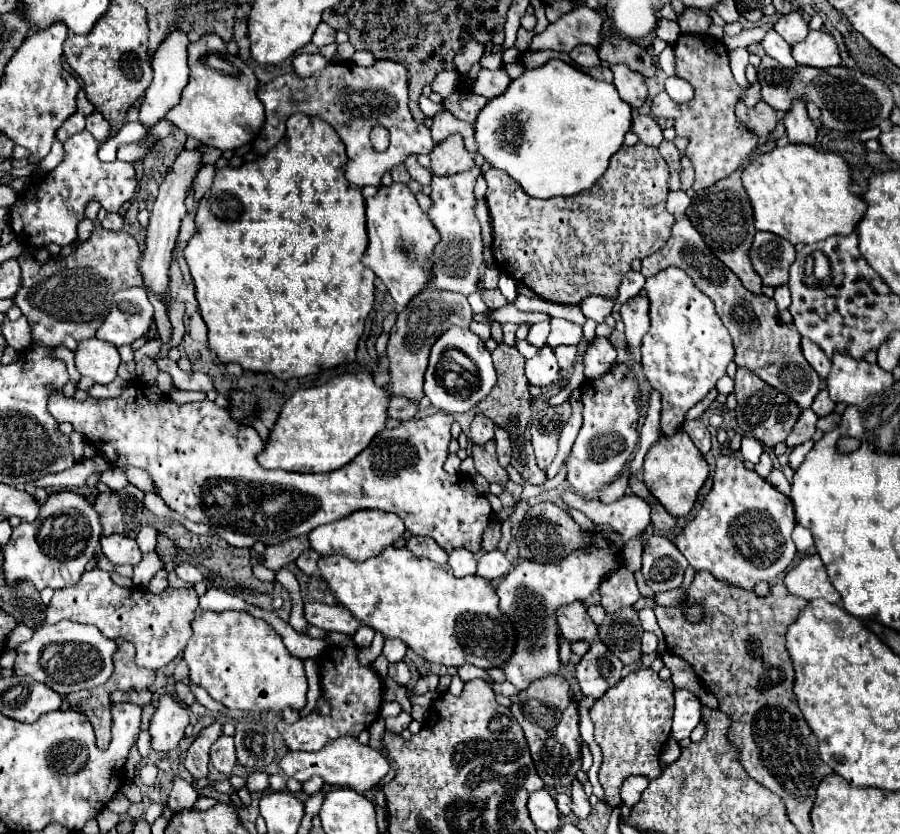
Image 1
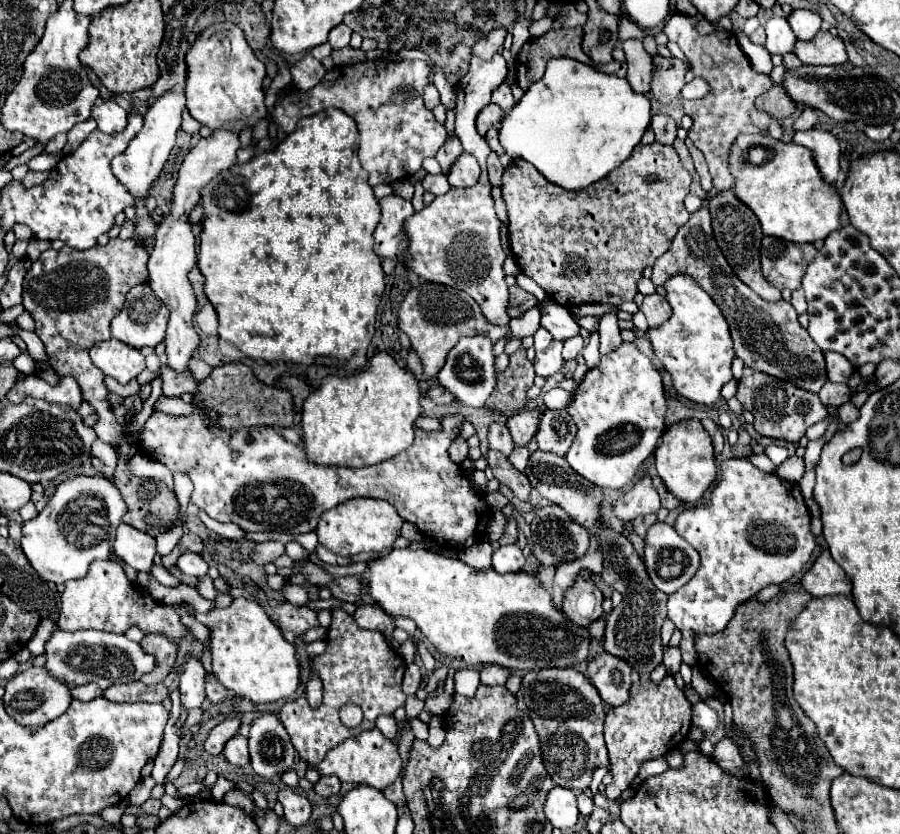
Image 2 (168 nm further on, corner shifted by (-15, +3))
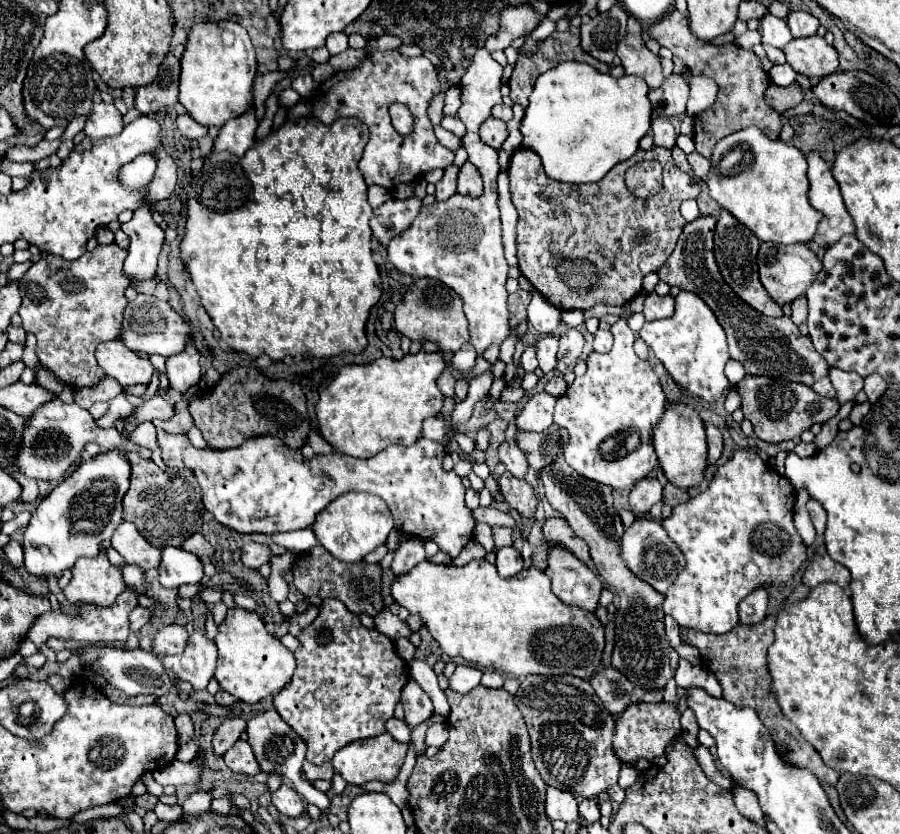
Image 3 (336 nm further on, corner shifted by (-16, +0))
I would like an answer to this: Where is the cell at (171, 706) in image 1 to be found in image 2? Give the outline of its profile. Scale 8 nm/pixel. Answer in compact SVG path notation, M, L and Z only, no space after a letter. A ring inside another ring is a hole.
M189 659L183 667L179 681L181 707L185 711L199 709L205 701L205 669L199 659Z

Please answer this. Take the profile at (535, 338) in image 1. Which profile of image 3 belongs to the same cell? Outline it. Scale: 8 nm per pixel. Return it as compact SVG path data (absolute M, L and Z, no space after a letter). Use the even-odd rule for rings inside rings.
M526 346L524 354L522 354L520 366L522 366L524 372L534 372L534 370L538 368L538 362L536 362L536 348L534 348L534 346Z

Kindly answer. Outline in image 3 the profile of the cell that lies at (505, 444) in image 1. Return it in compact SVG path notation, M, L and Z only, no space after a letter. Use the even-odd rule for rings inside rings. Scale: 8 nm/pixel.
M536 392L524 406L524 410L516 418L518 430L526 432L544 432L548 426L552 426L552 412L554 412L556 398L542 392Z

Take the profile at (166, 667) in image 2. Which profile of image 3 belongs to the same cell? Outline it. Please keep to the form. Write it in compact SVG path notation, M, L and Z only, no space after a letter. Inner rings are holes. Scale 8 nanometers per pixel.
M170 624L160 628L160 632L154 638L154 652L156 654L180 654L184 650L188 640L188 632L182 624Z

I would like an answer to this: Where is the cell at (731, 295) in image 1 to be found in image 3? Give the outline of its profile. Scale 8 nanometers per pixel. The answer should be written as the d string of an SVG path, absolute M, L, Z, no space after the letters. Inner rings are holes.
M700 216L698 220L686 224L674 252L670 254L666 264L658 270L660 280L668 282L670 286L678 286L682 290L694 292L708 304L708 308L716 314L720 326L726 332L730 358L742 362L746 374L754 374L754 376L760 374L772 378L782 376L784 380L800 382L806 386L812 386L816 380L828 376L830 366L814 350L810 338L802 336L798 326L788 316L768 318L764 314L758 314L748 304L740 302L740 298L722 280L712 250L714 228L716 228L716 218L712 216Z

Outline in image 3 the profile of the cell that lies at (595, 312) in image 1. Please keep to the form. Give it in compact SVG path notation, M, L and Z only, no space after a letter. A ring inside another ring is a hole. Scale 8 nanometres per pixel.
M598 330L594 334L594 350L596 352L608 352L612 348L612 332L610 330Z

